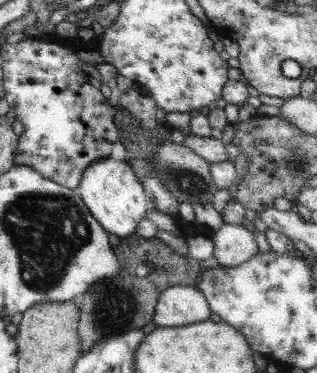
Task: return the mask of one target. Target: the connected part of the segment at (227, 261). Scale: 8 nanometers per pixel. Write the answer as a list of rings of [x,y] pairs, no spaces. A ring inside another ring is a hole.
[[[221,224],[210,234],[210,240],[213,242],[212,256],[223,267],[243,264],[258,252],[251,232],[239,224]]]

